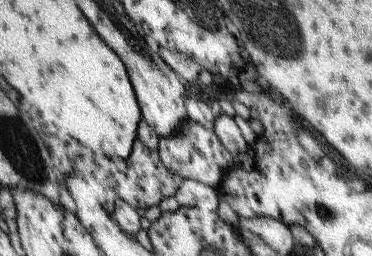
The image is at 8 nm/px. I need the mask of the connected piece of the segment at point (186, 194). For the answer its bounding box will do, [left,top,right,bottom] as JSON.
[174,178,218,212]

